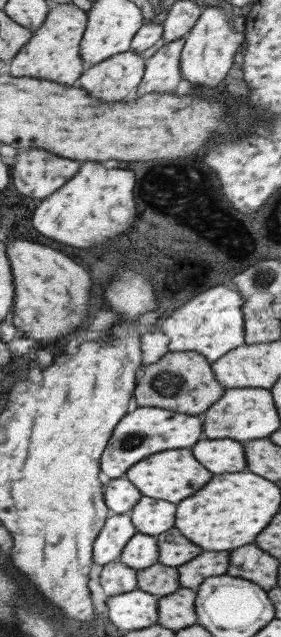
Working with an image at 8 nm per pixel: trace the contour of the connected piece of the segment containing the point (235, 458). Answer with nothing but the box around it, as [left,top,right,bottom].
[191,439,245,473]

